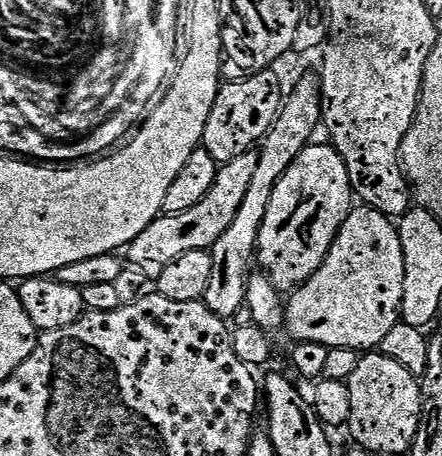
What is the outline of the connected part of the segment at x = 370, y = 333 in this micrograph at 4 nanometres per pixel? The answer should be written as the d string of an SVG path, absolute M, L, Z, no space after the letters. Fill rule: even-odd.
M362 204L351 209L350 215L344 220L344 224L340 228L340 232L336 236L336 240L332 244L332 248L328 252L328 256L324 260L324 264L320 264L320 268L315 272L307 282L299 286L285 299L284 311L285 333L290 333L294 337L295 343L315 342L316 344L324 344L328 347L347 346L359 352L369 351L371 348L381 347L384 336L388 336L388 332L392 332L392 328L400 320L402 313L402 297L404 296L404 252L400 248L400 236L398 235L397 225L387 215L381 214L379 210L373 210L371 206Z

